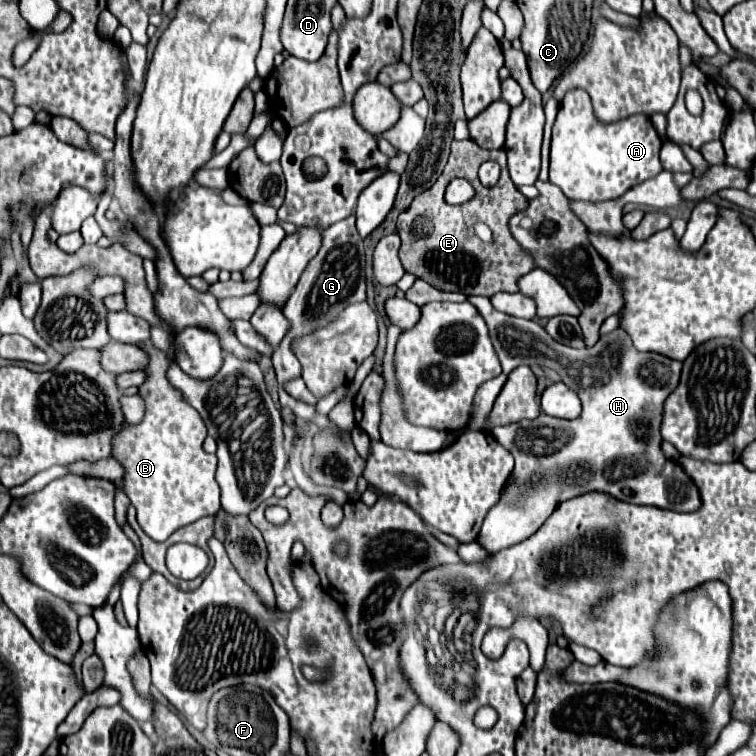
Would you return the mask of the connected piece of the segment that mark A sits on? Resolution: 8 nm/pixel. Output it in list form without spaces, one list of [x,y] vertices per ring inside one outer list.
[[[583,89],[565,93],[551,141],[549,181],[575,201],[609,201],[619,199],[631,187],[659,175],[663,171],[659,151],[661,137],[657,135],[649,115],[631,115],[623,121],[603,125],[595,119],[591,98]]]

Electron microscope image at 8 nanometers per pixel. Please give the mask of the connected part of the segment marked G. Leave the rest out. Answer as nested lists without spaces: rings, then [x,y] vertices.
[[[349,215],[343,221],[337,221],[335,225],[327,227],[323,231],[323,245],[319,249],[319,253],[311,259],[311,263],[307,265],[303,279],[299,279],[299,285],[295,287],[293,295],[289,297],[287,305],[283,307],[283,315],[289,319],[291,327],[287,331],[287,337],[283,337],[283,341],[279,343],[279,347],[275,347],[271,361],[279,379],[279,399],[281,399],[281,407],[289,408],[297,417],[304,421],[311,421],[319,429],[334,427],[328,416],[317,413],[315,405],[309,405],[297,401],[285,393],[283,383],[289,379],[295,379],[301,375],[301,365],[295,359],[293,353],[293,341],[301,339],[305,335],[315,333],[321,327],[327,327],[329,323],[333,323],[347,305],[351,303],[361,303],[367,299],[365,293],[367,285],[365,285],[365,251],[363,251],[363,239],[357,233],[355,227],[355,217]]]

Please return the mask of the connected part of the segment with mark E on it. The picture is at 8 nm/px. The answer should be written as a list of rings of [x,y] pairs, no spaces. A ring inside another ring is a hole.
[[[473,139],[453,141],[449,163],[441,177],[427,191],[419,193],[409,209],[405,209],[397,219],[397,231],[401,237],[401,263],[405,271],[441,291],[457,291],[465,293],[467,297],[493,297],[499,291],[515,293],[519,291],[517,281],[535,269],[533,255],[519,247],[515,237],[509,233],[509,219],[515,213],[525,211],[527,205],[529,199],[509,177],[507,155],[503,149],[487,151]],[[487,159],[497,159],[501,165],[501,177],[493,187],[483,187],[477,177],[479,165]],[[455,177],[467,179],[477,191],[477,195],[463,205],[449,205],[443,199],[445,185],[449,185],[449,181]]]

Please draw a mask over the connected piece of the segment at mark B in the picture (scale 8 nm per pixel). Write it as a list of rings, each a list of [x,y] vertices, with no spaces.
[[[155,347],[147,351],[151,357],[147,385],[139,387],[141,397],[147,401],[145,421],[123,429],[119,441],[115,441],[115,459],[125,467],[125,493],[137,509],[141,529],[151,539],[165,541],[179,527],[215,515],[221,509],[219,485],[215,481],[217,455],[203,451],[207,427],[201,415],[167,381],[167,355]]]

